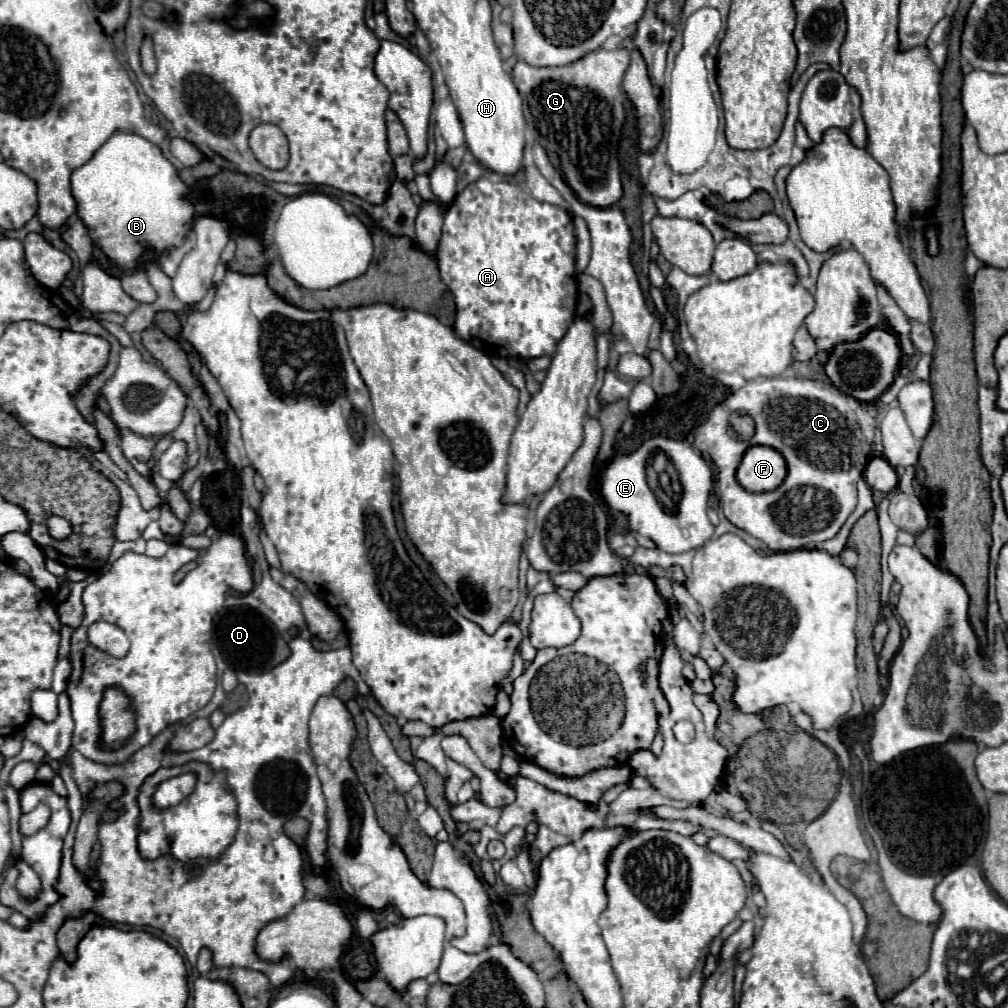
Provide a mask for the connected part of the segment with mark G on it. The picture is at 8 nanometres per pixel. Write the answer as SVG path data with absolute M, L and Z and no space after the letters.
M596 50L586 54L584 58L558 68L536 68L526 64L524 60L518 60L512 76L514 84L522 94L524 104L524 118L534 132L534 140L544 146L546 150L552 150L560 158L560 166L564 172L564 178L568 186L582 198L582 202L598 208L612 206L622 196L622 184L620 184L620 166L618 166L618 136L624 122L624 92L622 92L622 78L630 66L630 52L628 50Z

